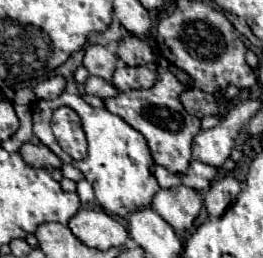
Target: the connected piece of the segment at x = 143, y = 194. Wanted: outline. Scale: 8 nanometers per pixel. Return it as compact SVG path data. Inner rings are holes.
M63 91L53 101L37 101L33 105L33 131L41 139L43 145L47 145L55 155L63 159L63 163L71 163L73 167L81 169L85 179L93 185L95 197L105 213L113 211L137 211L141 207L149 207L155 193L161 189L155 175L153 175L153 159L147 147L145 137L135 131L129 123L125 123L119 115L109 113L107 109L93 109L81 95L71 95ZM59 107L71 107L83 121L83 131L89 141L89 153L85 159L75 161L71 159L57 143L53 131L51 131L51 115Z

